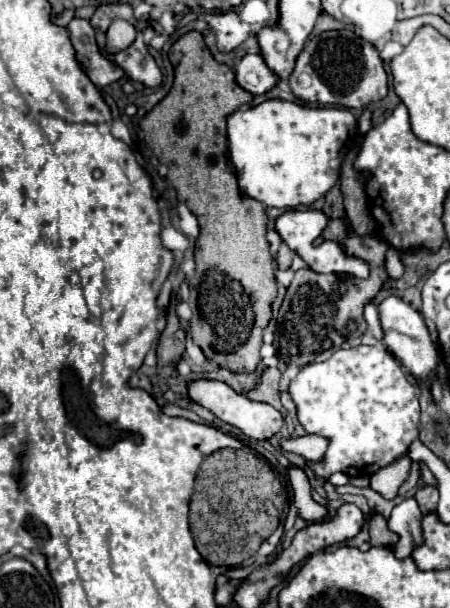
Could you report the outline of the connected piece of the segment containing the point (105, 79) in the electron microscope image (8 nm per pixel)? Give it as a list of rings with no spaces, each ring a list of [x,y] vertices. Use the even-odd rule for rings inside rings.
[[[73,18],[66,29],[70,34],[72,46],[76,48],[76,58],[80,66],[98,88],[112,84],[124,76],[124,70],[120,66],[112,64],[100,54],[98,44],[94,40],[94,28],[90,26],[88,20],[80,18],[74,20]]]

